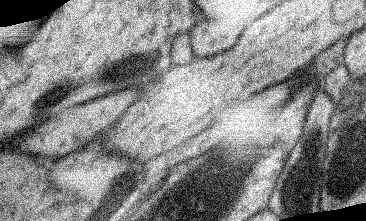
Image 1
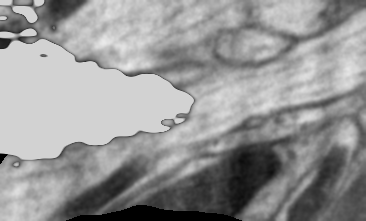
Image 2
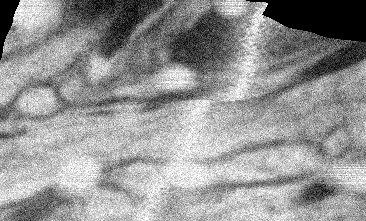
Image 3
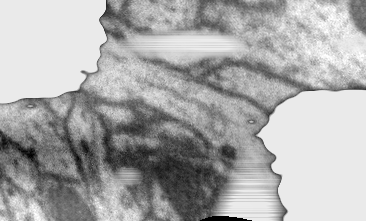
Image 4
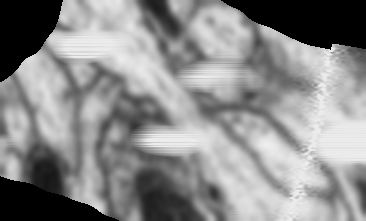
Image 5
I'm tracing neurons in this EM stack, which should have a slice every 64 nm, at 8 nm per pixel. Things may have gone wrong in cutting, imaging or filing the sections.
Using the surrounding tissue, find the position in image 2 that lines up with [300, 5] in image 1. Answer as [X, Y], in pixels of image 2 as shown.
[355, 35]

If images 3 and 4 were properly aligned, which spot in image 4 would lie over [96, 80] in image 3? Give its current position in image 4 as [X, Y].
[76, 115]

